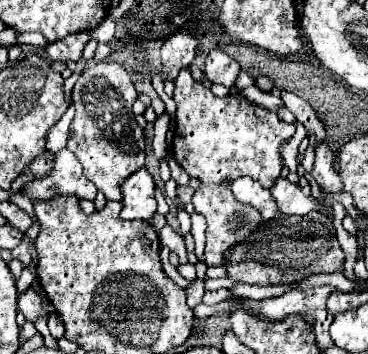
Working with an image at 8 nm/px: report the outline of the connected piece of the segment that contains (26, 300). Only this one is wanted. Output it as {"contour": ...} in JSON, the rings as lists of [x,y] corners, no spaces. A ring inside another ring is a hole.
{"contour":[[[28,289],[24,295],[18,297],[18,309],[24,313],[26,321],[30,323],[36,323],[38,319],[46,319],[46,311],[42,309],[42,299],[32,289]]]}

